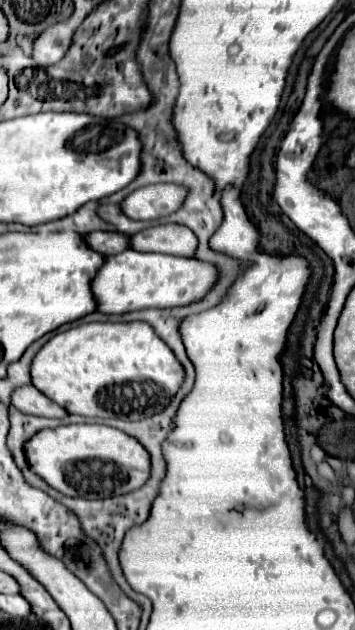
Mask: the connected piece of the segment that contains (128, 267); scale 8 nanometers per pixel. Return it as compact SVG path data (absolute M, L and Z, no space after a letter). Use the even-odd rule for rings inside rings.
M124 250L124 254L106 258L106 264L100 268L100 272L92 282L92 292L96 296L100 312L122 314L128 310L176 308L176 306L188 306L192 302L200 302L216 286L216 280L220 280L218 268L198 258L184 258L184 256L170 256L170 254L140 254L136 250Z

